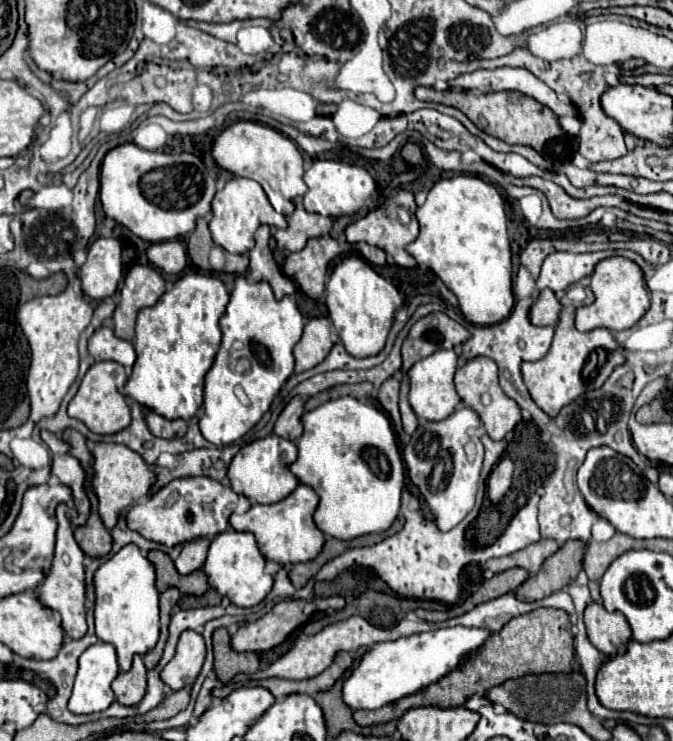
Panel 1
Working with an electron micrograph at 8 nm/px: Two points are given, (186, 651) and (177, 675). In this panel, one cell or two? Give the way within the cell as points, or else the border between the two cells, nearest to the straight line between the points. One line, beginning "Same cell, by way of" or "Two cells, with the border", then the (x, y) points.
Same cell, by way of (185, 665)

